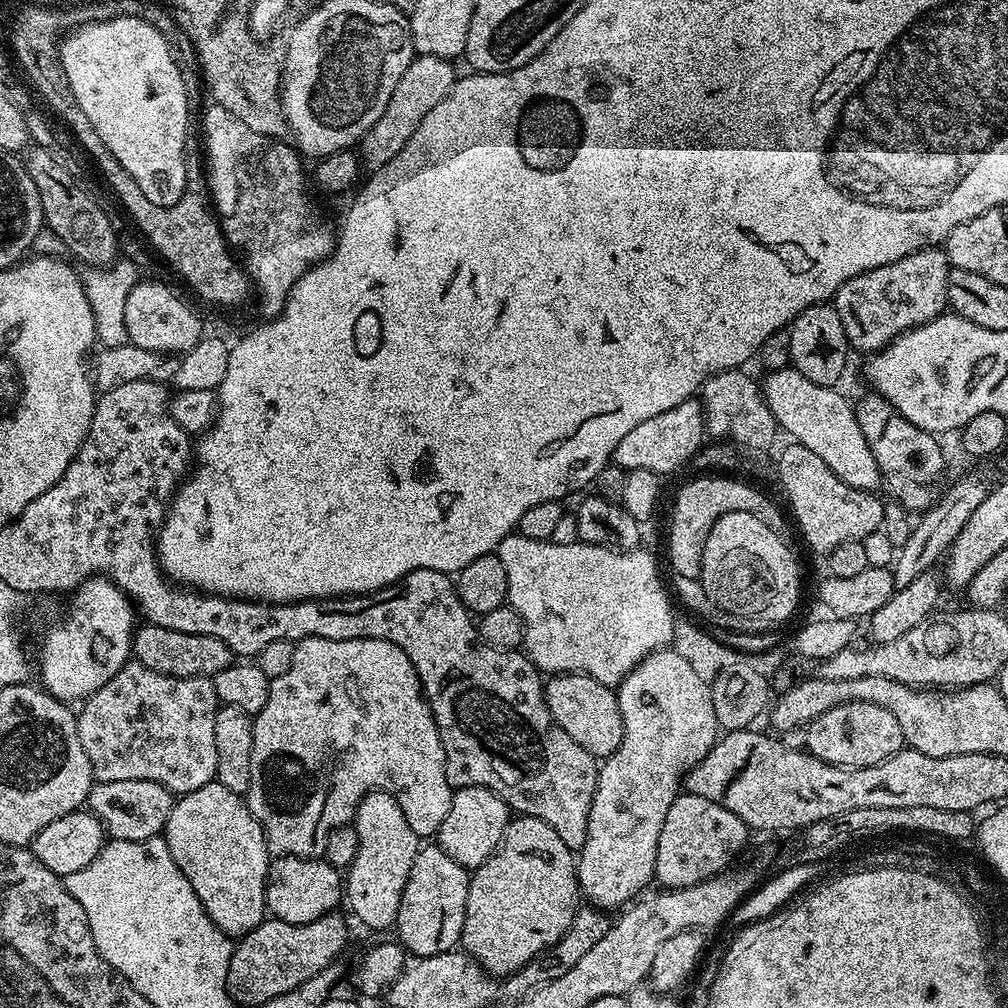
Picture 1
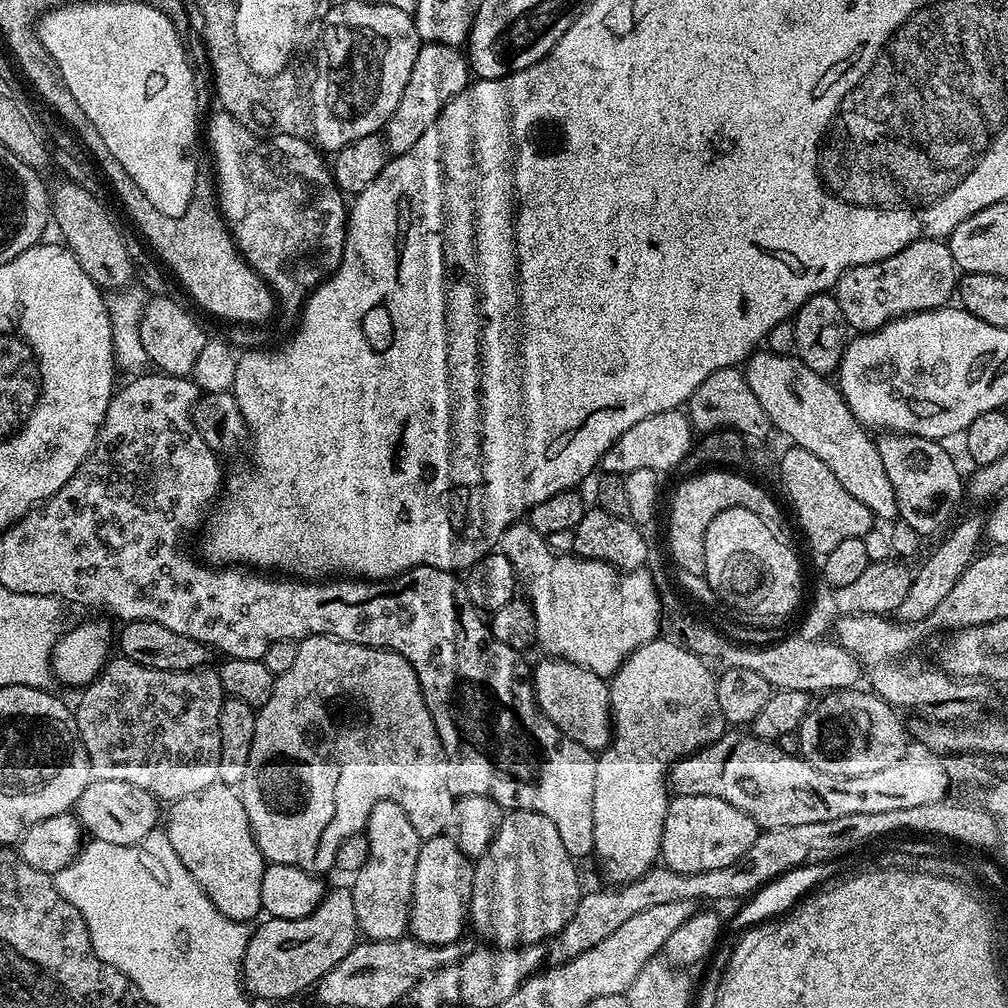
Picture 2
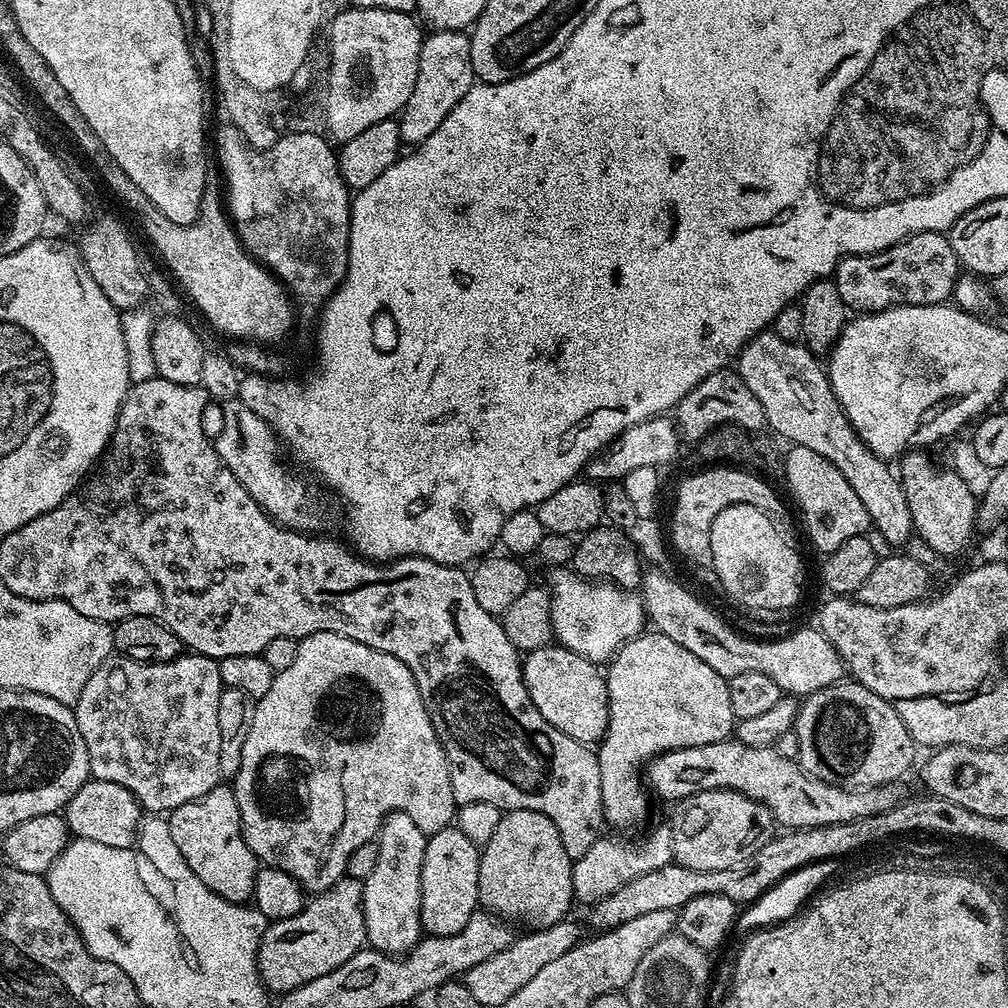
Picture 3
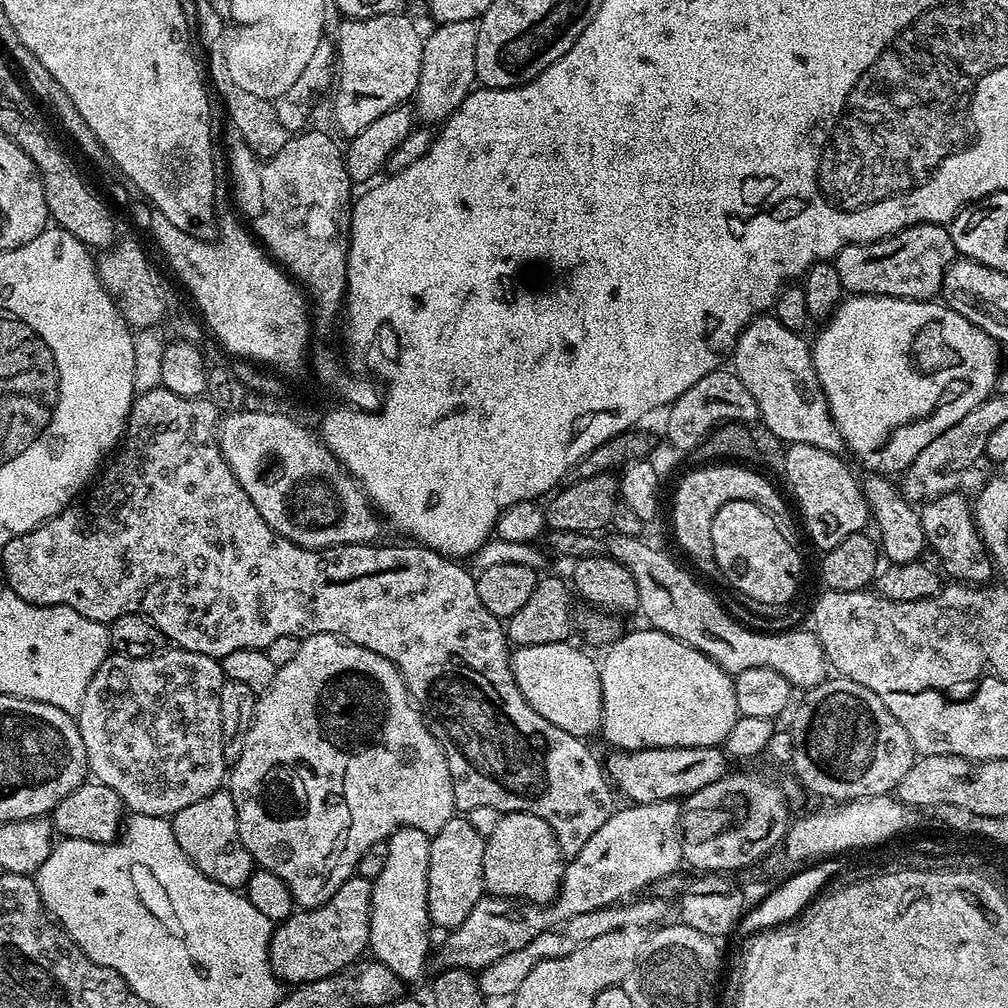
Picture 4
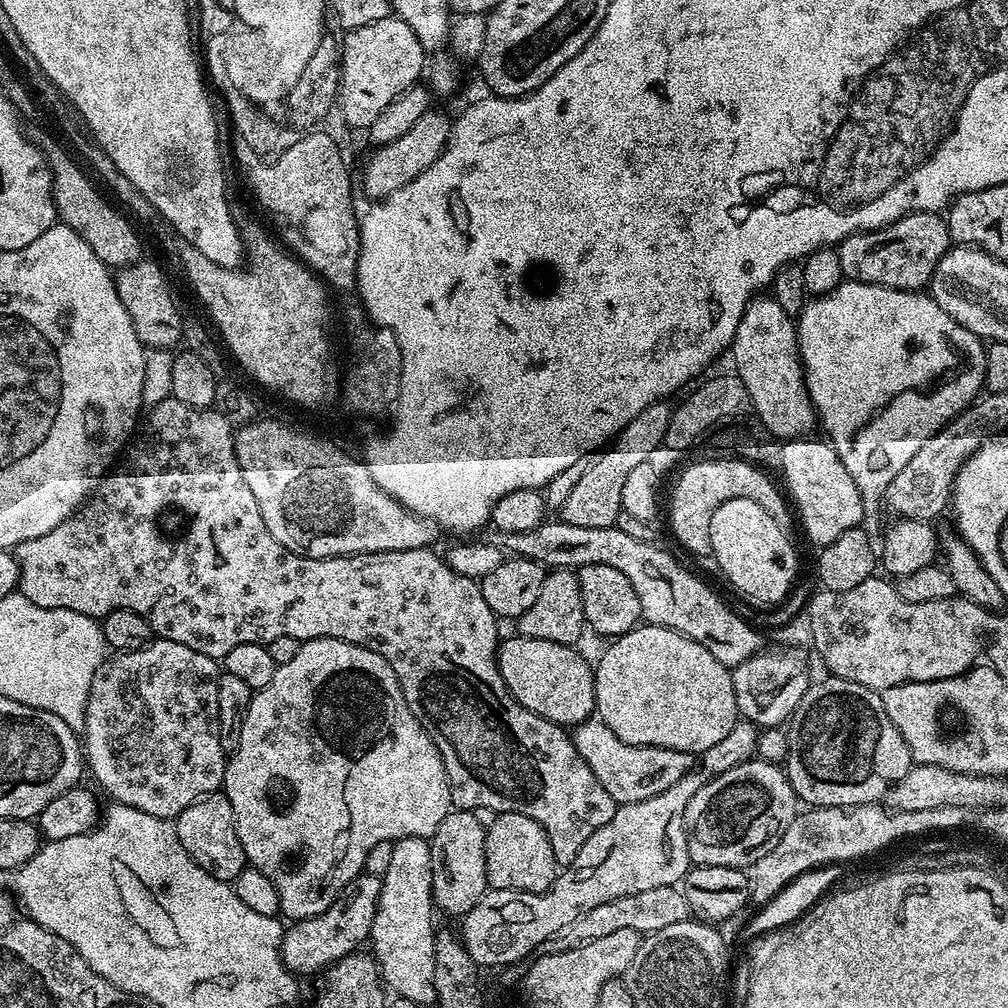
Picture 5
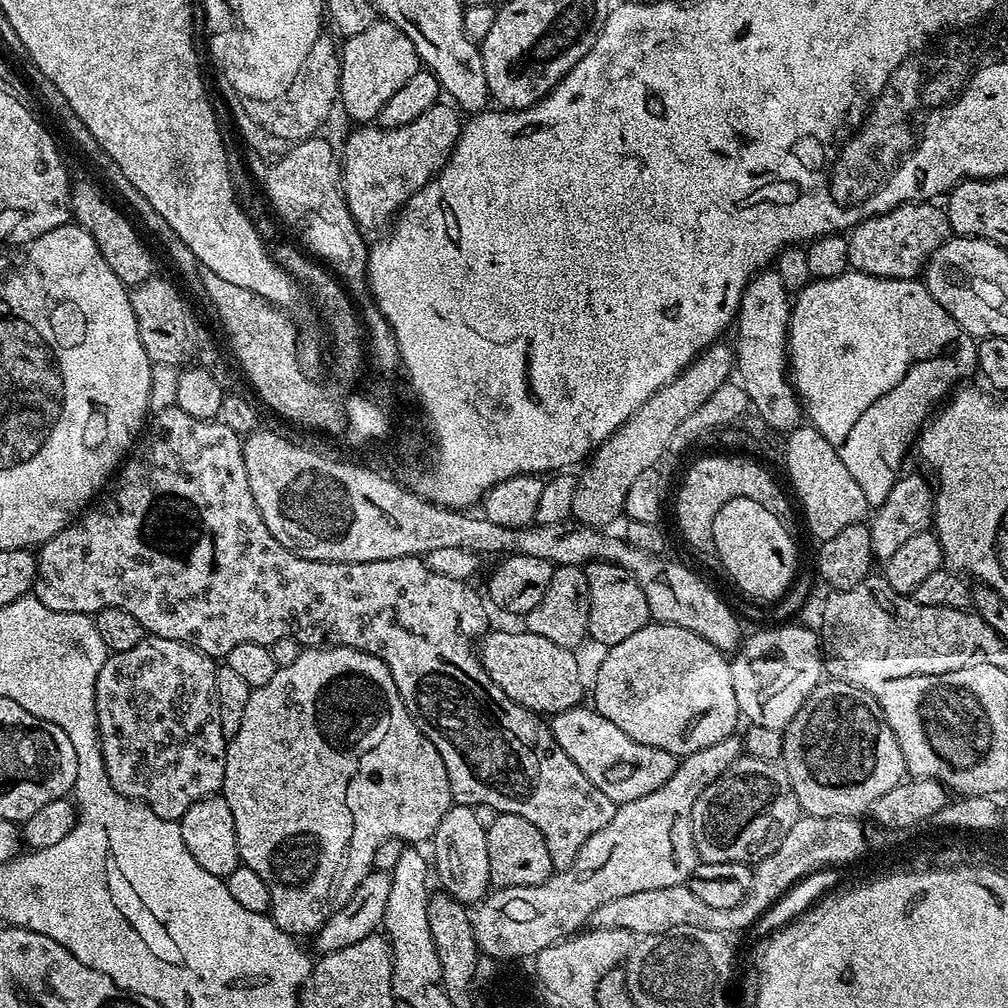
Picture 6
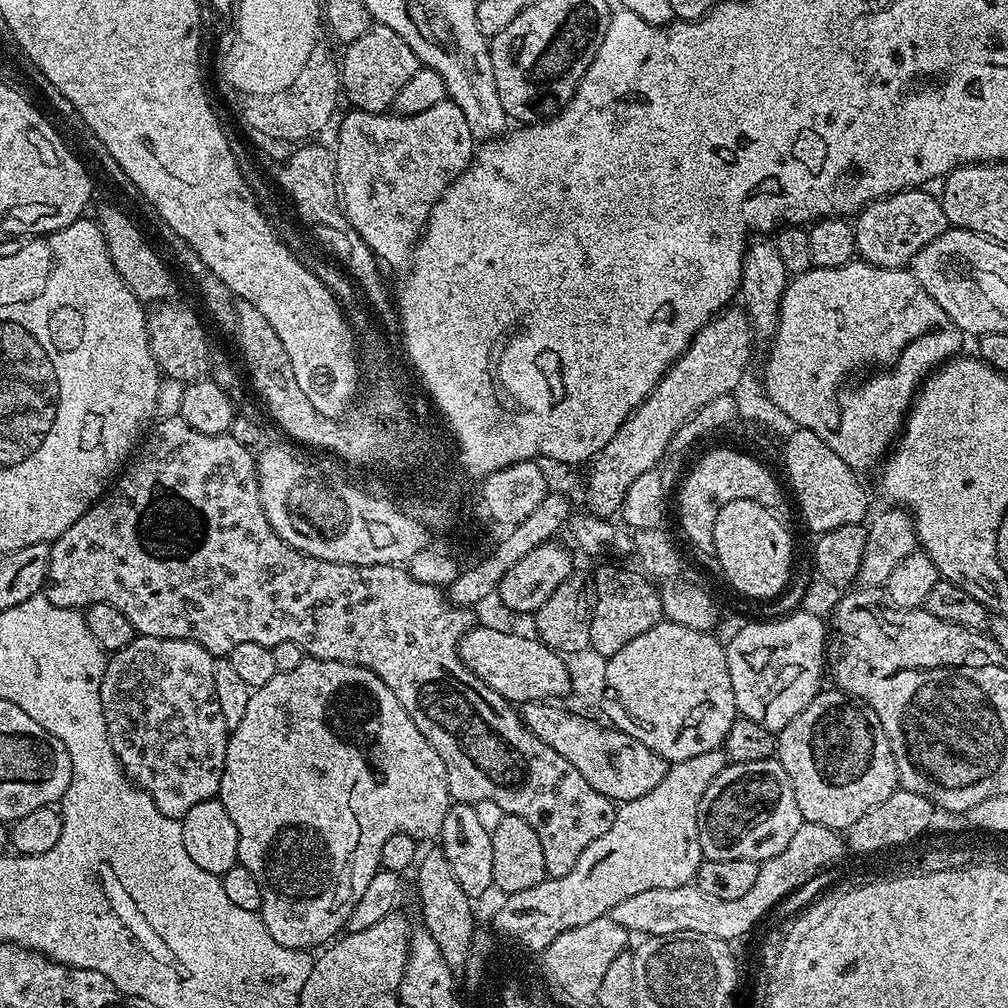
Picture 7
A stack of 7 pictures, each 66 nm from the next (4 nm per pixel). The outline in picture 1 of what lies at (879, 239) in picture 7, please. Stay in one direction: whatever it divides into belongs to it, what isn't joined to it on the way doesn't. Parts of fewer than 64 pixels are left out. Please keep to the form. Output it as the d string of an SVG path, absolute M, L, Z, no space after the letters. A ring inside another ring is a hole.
M943 247L923 248L914 254L906 254L906 258L898 258L898 262L890 262L886 266L878 266L874 270L866 270L854 278L850 278L837 291L834 307L838 310L838 318L842 318L842 330L846 330L846 338L853 349L863 354L871 354L883 350L891 340L904 335L919 324L937 320L945 315L948 308L948 274L950 265L948 255Z

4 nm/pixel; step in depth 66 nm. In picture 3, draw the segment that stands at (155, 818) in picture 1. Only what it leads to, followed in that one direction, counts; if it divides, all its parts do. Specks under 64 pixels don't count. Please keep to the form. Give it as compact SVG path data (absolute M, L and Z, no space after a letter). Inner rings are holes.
M89 778L87 782L70 798L63 808L64 821L68 823L68 831L73 837L90 842L102 842L102 846L115 848L131 848L137 843L142 809L136 796L126 790L126 786L118 786L118 782L106 782Z

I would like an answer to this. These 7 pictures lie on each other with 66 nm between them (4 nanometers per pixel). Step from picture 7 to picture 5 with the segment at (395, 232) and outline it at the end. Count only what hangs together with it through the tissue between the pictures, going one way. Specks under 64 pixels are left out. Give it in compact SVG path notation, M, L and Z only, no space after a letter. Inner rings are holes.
M429 110L426 114L422 114L422 118L418 118L418 122L414 122L414 126L406 130L406 134L402 134L402 138L394 138L394 142L371 149L373 152L369 154L368 161L364 164L366 195L372 196L371 198L383 198L394 194L394 190L406 186L406 182L422 174L422 170L426 170L440 157L448 141L453 121L447 120L442 113L436 111Z

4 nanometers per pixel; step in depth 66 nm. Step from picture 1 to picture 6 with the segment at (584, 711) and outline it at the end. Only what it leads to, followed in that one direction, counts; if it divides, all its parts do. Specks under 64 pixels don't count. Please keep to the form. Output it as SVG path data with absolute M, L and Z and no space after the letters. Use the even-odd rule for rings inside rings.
M527 630L520 632L489 631L479 645L480 661L486 674L514 702L537 714L555 714L570 710L584 696L584 676L580 673L577 653L571 648L557 646L547 638Z

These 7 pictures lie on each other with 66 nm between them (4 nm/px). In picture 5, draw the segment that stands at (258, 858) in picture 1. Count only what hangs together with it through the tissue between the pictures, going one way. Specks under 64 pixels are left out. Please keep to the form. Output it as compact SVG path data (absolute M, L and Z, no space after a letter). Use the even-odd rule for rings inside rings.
M213 794L194 802L182 814L175 817L176 833L182 846L206 870L219 880L235 881L236 876L246 867L242 842L238 842L238 830L234 826L234 810L223 794Z

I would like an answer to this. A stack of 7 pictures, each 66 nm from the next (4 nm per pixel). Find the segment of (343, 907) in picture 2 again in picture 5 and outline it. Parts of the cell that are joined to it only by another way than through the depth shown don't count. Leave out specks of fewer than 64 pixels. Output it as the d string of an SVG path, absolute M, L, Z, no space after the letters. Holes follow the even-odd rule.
M361 874L353 878L344 887L344 893L334 901L322 914L318 914L309 920L297 920L287 925L282 945L282 955L284 965L291 968L293 973L301 977L312 976L323 973L331 964L336 964L342 958L346 958L350 953L357 951L361 947L360 943L367 941L372 935L372 923L374 914L378 910L378 900L382 894L382 879L378 876Z

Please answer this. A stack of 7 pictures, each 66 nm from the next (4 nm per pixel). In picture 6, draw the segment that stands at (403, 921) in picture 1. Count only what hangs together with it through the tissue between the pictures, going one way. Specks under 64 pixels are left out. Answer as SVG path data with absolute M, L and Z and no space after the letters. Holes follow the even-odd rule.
M453 803L447 814L438 822L438 830L430 841L434 861L434 876L440 879L439 887L465 906L476 906L489 895L492 879L490 878L490 850L486 850L488 829L478 822L474 807L467 804Z

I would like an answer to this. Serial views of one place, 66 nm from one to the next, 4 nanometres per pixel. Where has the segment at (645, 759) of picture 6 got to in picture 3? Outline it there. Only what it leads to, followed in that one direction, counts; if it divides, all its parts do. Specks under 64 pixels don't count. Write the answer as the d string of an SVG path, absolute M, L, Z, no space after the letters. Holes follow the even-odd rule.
M735 738L719 740L706 746L690 746L673 752L663 752L661 756L656 756L648 761L646 784L653 797L661 796L662 799L669 800L669 802L685 800L694 794L702 794L719 788L734 790L750 797L751 800L757 800L765 808L769 808L773 821L777 825L785 824L783 827L788 830L845 824L851 820L863 820L865 816L879 816L881 812L888 812L896 807L902 800L899 783L889 782L873 788L839 788L806 774L797 761L782 758L782 754L778 754L775 747L746 746Z

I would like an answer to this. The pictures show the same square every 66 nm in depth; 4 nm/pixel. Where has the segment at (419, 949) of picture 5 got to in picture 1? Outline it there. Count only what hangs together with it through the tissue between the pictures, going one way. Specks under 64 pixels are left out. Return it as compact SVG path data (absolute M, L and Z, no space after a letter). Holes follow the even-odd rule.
M368 792L362 798L362 802L356 808L356 819L354 827L358 834L358 854L354 858L354 862L346 869L346 904L352 907L352 912L365 924L368 928L388 928L391 929L396 922L398 914L398 906L402 902L402 890L406 886L406 882L410 878L410 870L414 866L414 858L419 854L422 847L421 837L414 834L414 830L410 826L410 822L406 822L406 814L402 814L402 806L398 806L398 802L389 792Z

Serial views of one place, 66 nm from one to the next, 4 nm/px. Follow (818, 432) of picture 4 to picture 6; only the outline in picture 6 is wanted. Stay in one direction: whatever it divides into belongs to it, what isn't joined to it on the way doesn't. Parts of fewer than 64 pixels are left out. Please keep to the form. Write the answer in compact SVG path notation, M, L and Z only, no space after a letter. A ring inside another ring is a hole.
M761 270L744 287L740 310L734 321L734 333L736 332L734 368L738 376L740 372L738 383L748 396L749 405L754 409L755 415L761 416L768 425L781 434L787 434L802 424L802 405L795 388L792 387L788 366L788 320L791 316L790 293L784 288L780 277L774 270Z

